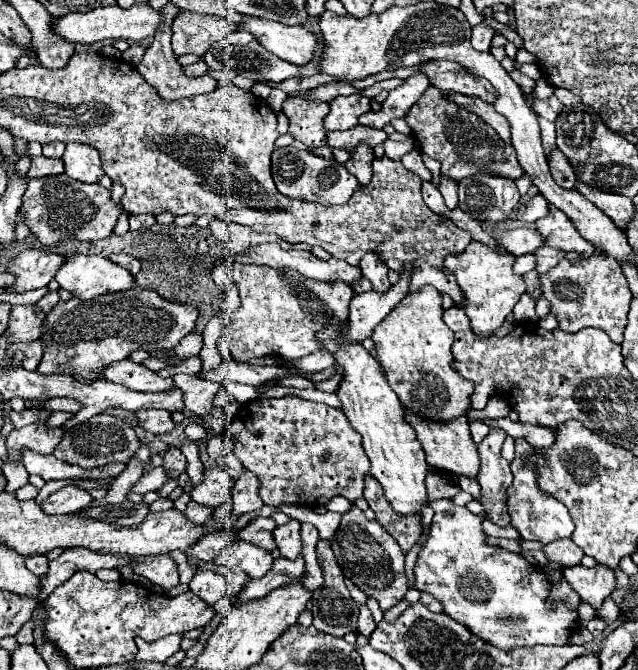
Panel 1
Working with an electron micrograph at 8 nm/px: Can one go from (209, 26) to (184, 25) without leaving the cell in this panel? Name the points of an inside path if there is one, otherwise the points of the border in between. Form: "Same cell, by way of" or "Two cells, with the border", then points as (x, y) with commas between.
Same cell, by way of (196, 21)

